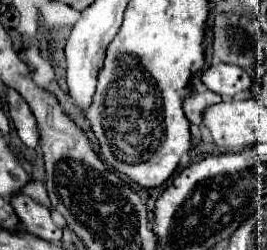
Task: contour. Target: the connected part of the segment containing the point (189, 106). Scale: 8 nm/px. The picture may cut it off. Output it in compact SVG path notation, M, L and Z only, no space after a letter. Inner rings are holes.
M206 90L206 92L192 92L192 94L188 94L184 98L184 114L190 120L190 124L200 126L204 108L208 108L210 104L216 104L216 102L220 102L220 96L210 92L210 90Z

